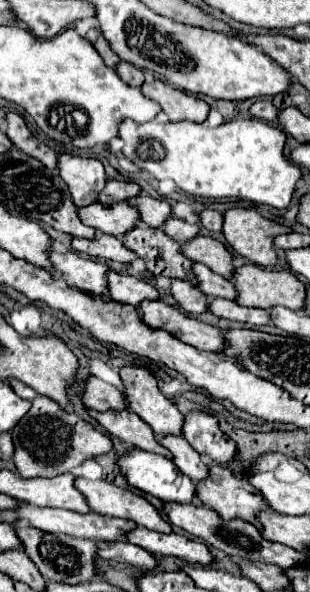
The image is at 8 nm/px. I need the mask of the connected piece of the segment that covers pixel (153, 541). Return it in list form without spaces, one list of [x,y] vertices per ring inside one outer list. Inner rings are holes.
[[[136,528],[132,534],[128,534],[126,540],[148,550],[154,556],[176,556],[190,564],[210,564],[212,562],[212,556],[202,542],[188,540],[186,536],[180,536],[174,532],[160,534],[148,528]]]

